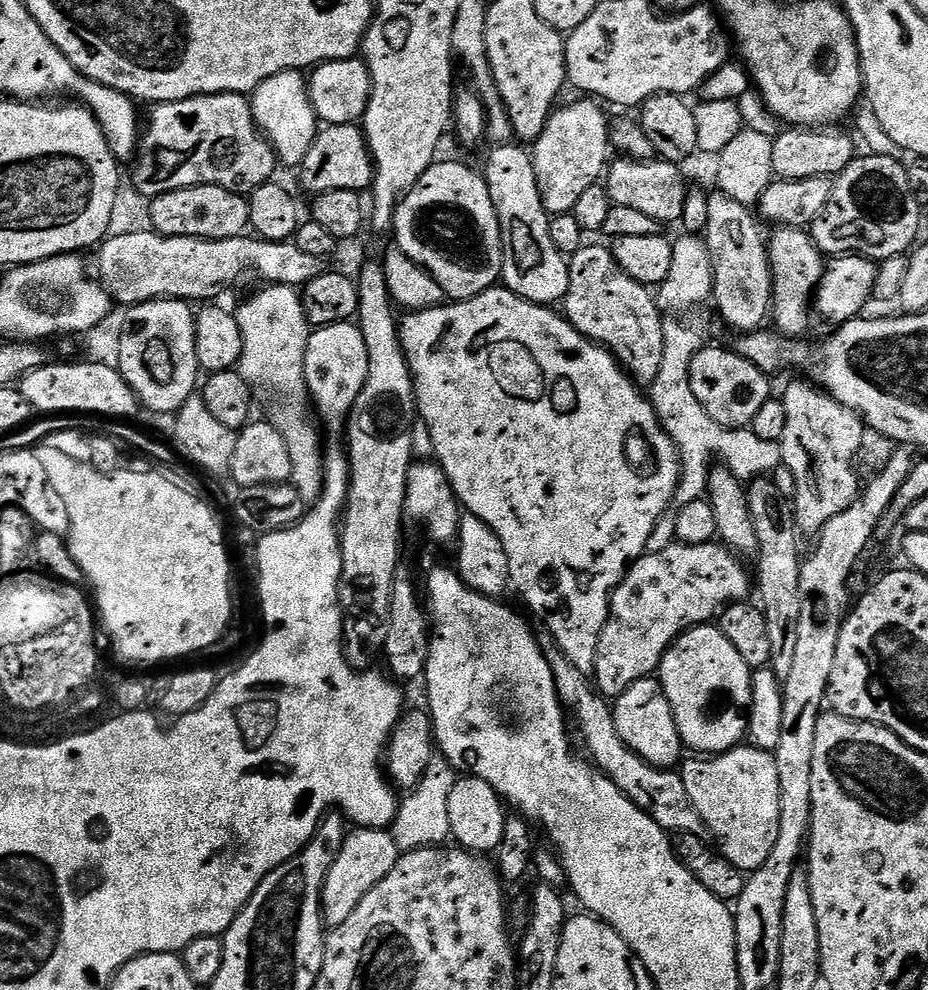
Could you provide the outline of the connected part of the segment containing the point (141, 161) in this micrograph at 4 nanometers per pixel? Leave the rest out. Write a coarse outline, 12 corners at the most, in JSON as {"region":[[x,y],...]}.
{"region":[[247,95],[158,104],[131,187],[251,194],[278,169]]}

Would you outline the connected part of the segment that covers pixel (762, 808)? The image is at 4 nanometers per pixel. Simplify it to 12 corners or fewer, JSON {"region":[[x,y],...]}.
{"region":[[737,746],[679,774],[745,874],[778,838],[775,755]]}

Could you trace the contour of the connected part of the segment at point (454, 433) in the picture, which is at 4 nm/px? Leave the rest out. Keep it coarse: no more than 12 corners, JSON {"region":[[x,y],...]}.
{"region":[[497,286],[408,312],[463,511],[580,672],[680,451]]}

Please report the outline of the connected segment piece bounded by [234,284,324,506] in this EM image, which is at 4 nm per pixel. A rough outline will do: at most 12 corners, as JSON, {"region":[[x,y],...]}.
{"region":[[273,284],[234,315],[238,371],[290,455],[305,505],[324,446],[305,382],[312,333],[300,292]]}

